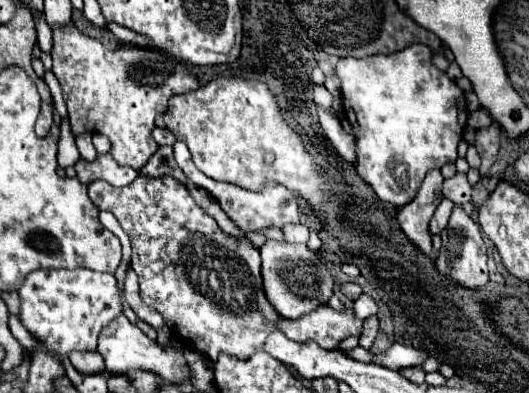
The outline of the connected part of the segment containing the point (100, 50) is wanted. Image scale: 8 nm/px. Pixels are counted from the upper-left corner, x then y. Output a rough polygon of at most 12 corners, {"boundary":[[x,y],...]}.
{"boundary":[[73,23],[53,73],[73,133],[141,169],[151,131],[197,75],[157,49],[109,51]]}

